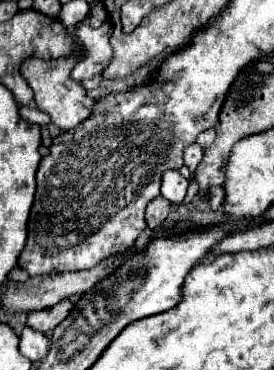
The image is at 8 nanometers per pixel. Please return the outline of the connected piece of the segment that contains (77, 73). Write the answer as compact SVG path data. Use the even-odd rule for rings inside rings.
M86 20L76 24L76 36L84 50L84 60L76 64L70 78L76 82L90 80L112 62L112 46L110 46L110 22L104 22L102 28L92 28Z

